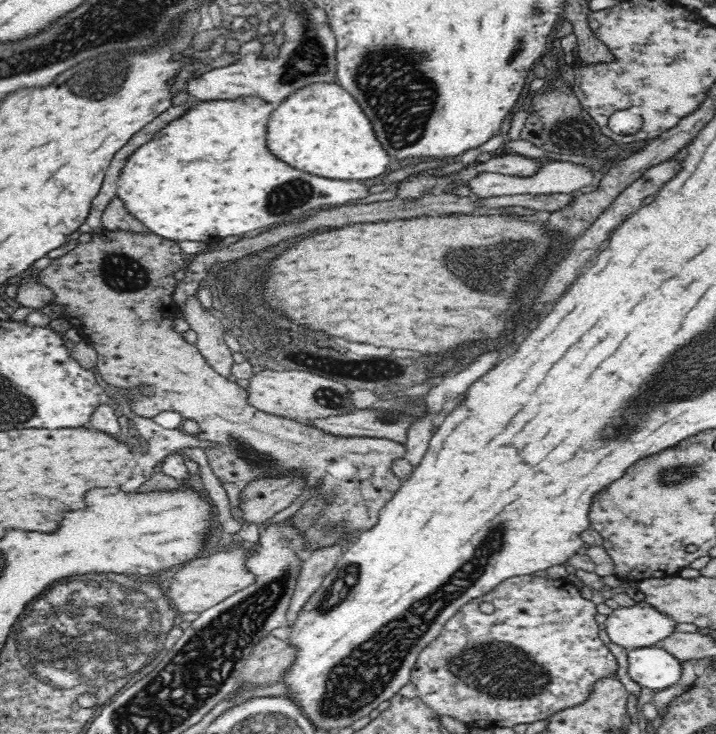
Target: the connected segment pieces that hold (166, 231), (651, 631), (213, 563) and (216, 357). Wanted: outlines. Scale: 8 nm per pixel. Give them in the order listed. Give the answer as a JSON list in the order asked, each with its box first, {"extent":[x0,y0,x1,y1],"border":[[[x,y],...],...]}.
[{"extent":[117,96,368,240],"border":[[[258,96],[200,102],[184,116],[164,126],[152,140],[140,146],[122,168],[117,197],[132,216],[154,234],[168,240],[226,238],[282,222],[286,216],[298,216],[310,208],[330,204],[344,205],[366,198],[368,187],[355,180],[336,180],[314,176],[274,158],[266,146],[266,124],[274,106]]]},{"extent":[603,602,677,650],"border":[[[640,602],[630,608],[616,608],[612,614],[608,614],[604,622],[603,636],[629,650],[656,645],[676,632],[677,625],[676,621],[662,615],[652,605]]]},{"extent":[167,546,256,615],"border":[[[230,546],[208,558],[196,559],[184,565],[184,568],[172,578],[170,588],[167,589],[167,597],[170,599],[172,607],[181,615],[189,612],[200,614],[248,586],[254,585],[256,576],[248,570],[248,560],[246,548]]]},{"extent":[183,295,232,378],"border":[[[196,295],[183,303],[183,318],[198,334],[196,346],[206,362],[224,378],[232,374],[232,353],[225,342],[222,323],[200,305]]]}]

